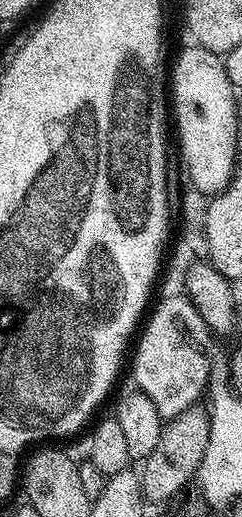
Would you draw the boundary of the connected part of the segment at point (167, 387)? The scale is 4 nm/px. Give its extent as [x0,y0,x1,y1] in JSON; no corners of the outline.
[133,296,211,419]

